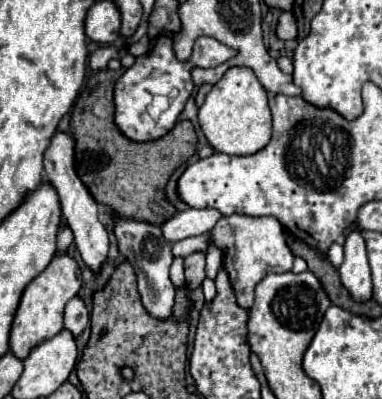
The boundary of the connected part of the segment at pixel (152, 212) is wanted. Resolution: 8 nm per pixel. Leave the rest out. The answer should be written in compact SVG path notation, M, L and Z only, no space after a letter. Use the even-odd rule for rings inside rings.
M102 69L94 73L84 85L84 91L74 105L72 119L70 119L70 135L76 143L74 167L82 183L92 193L92 197L98 203L110 207L118 217L160 225L174 213L174 207L168 201L164 201L166 181L180 163L192 157L196 139L192 129L188 139L186 125L180 125L180 129L176 125L176 129L172 129L164 137L148 143L136 143L124 137L114 125L114 103L112 103L114 81L122 75L122 71L124 69L118 69L118 71ZM162 141L168 141L168 143L162 143ZM94 179L100 179L100 183L96 185Z

